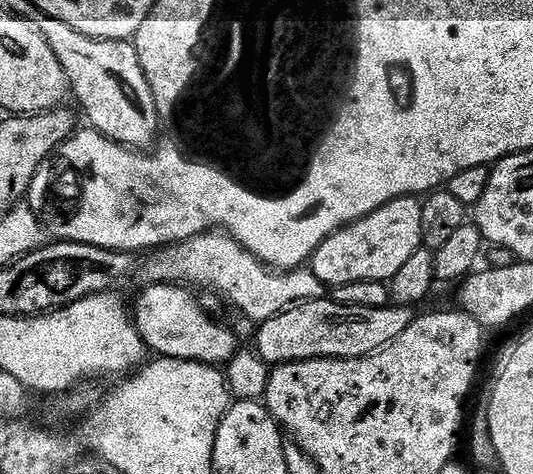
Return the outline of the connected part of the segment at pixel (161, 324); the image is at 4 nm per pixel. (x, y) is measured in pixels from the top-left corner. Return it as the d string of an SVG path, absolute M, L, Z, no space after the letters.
M149 284L139 297L132 313L133 325L147 348L159 356L182 358L221 366L239 351L235 330L228 330L212 321L191 290L177 285Z

